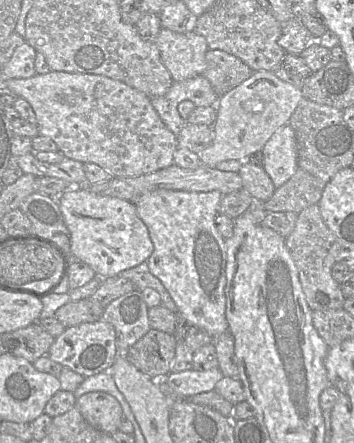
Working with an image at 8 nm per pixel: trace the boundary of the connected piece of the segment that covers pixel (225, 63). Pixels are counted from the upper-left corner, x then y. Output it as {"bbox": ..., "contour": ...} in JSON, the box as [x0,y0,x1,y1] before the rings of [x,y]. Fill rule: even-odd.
{"bbox":[202,50,253,97],"contour":[[[210,50],[205,54],[206,68],[202,73],[218,97],[239,86],[252,76],[253,71],[238,57],[222,50]]]}

